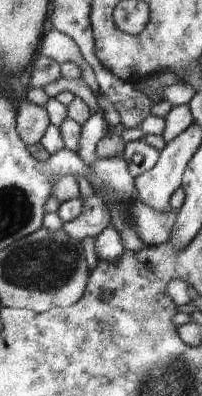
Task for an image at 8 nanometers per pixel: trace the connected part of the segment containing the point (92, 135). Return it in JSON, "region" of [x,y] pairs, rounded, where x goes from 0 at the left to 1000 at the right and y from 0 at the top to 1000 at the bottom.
{"region":[[[495,280],[460,285],[401,316],[391,356],[381,356],[381,391],[411,412],[460,412],[460,407],[485,404],[480,391],[470,391],[470,369],[490,361],[500,346],[520,346],[530,336],[540,336],[540,316],[510,301]]]}

